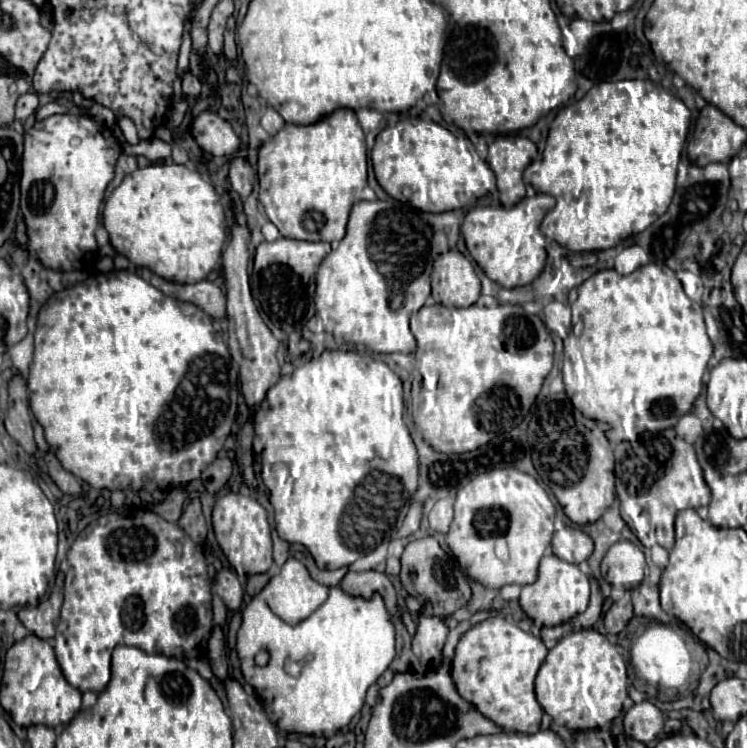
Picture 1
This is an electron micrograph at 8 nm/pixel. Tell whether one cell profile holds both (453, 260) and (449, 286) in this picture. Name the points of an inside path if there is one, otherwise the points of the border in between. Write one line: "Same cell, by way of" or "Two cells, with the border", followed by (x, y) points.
Same cell, by way of (452, 274)

